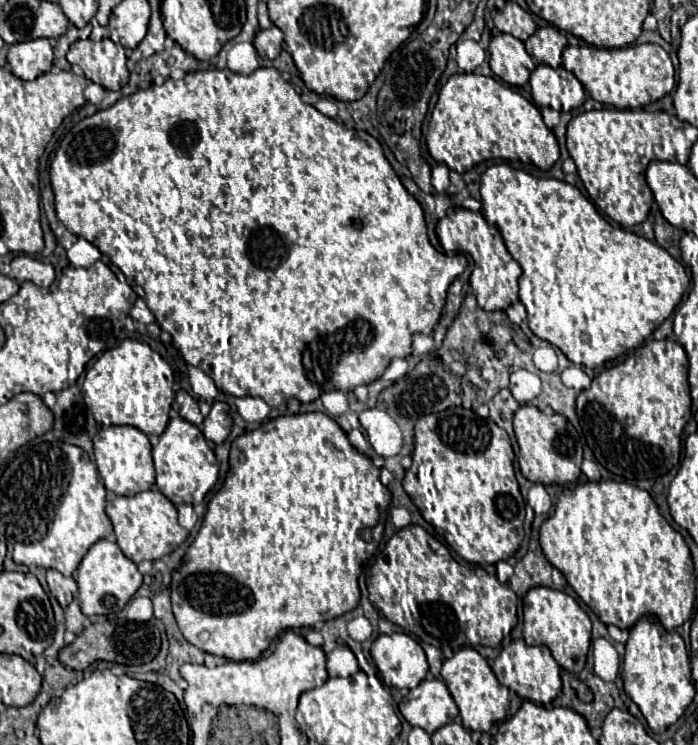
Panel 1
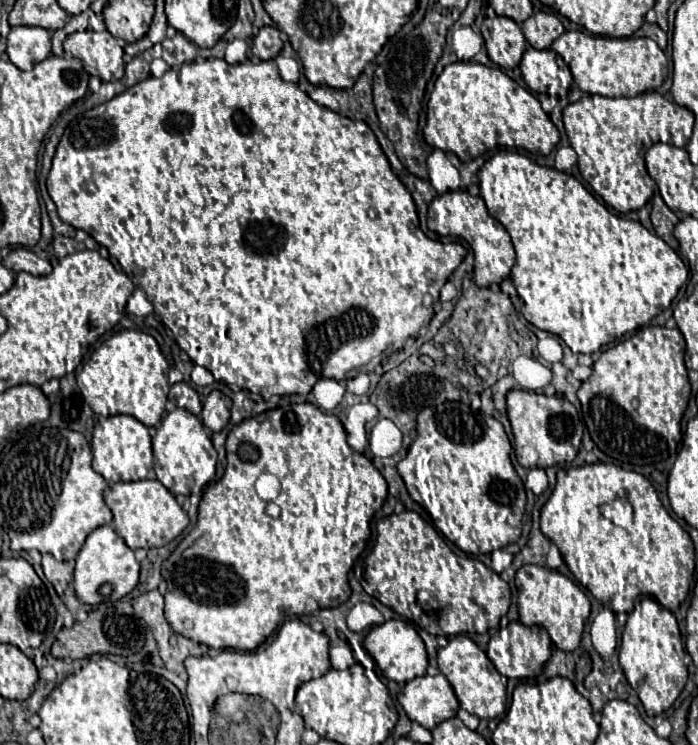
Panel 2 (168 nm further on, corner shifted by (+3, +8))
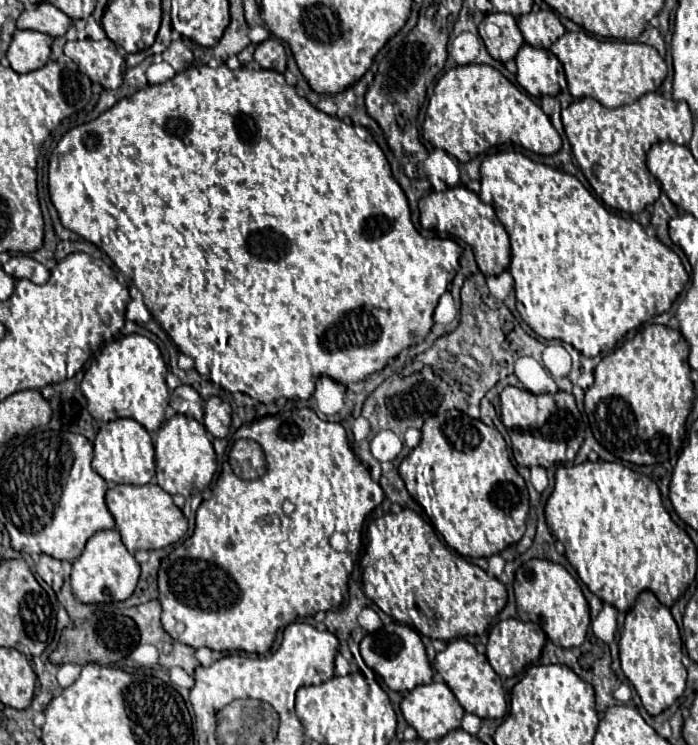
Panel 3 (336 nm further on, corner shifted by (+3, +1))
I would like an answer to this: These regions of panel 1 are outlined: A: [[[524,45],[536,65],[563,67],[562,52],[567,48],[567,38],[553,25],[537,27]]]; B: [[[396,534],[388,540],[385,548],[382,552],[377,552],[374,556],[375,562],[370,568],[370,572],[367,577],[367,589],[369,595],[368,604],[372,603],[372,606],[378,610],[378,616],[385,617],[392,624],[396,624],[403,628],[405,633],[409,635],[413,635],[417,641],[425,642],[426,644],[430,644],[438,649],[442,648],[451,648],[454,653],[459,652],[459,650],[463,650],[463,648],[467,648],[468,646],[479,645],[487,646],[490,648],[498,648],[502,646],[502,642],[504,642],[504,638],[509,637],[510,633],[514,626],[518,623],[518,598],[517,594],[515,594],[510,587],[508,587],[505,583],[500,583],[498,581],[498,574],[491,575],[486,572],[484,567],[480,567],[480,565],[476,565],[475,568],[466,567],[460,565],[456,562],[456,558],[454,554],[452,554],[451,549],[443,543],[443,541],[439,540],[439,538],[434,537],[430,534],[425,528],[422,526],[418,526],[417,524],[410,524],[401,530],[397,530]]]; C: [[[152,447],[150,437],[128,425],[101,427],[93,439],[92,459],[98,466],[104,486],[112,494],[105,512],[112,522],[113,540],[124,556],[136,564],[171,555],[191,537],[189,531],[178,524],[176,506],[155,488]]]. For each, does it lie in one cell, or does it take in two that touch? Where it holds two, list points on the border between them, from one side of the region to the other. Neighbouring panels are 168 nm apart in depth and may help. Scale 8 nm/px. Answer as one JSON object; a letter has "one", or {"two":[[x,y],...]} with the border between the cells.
{"A":"one","B":"one","C":{"two":[[154,488],[145,489],[133,495],[112,496]]}}

